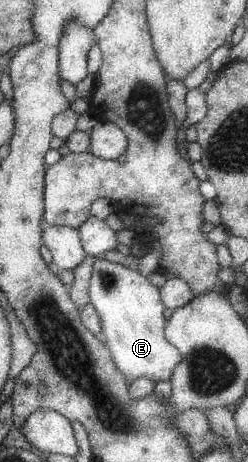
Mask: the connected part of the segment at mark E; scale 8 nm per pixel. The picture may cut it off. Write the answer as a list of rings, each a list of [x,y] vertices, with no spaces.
[[[100,255],[94,257],[88,280],[88,298],[100,320],[104,346],[108,348],[116,370],[128,383],[140,376],[152,382],[169,380],[180,353],[164,338],[164,308],[159,289],[145,276],[128,267],[110,262]]]

